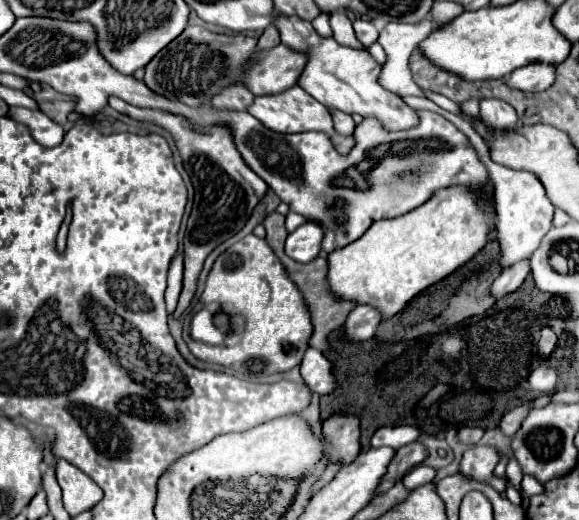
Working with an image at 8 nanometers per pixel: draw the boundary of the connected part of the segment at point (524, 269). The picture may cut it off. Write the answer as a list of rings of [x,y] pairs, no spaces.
[[[528,261],[518,263],[516,267],[508,267],[508,271],[502,271],[502,273],[494,279],[490,295],[492,295],[494,299],[502,299],[502,297],[514,293],[514,291],[522,285],[522,281],[524,281],[524,277],[528,275],[528,271],[530,271]]]

